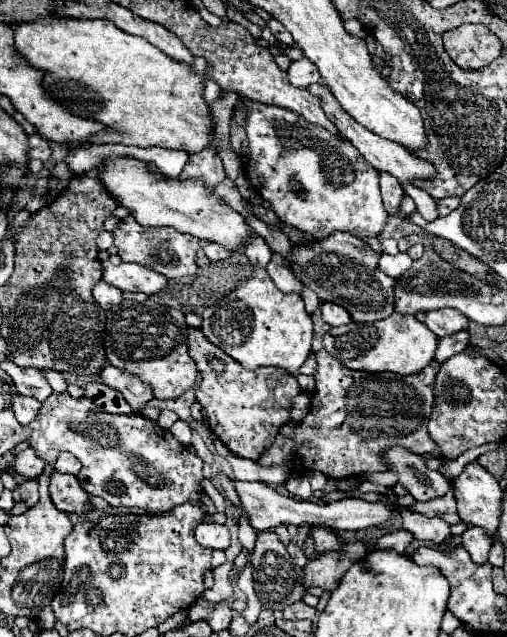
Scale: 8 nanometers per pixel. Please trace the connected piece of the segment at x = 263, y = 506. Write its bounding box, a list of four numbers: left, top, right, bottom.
[232,479,394,531]

